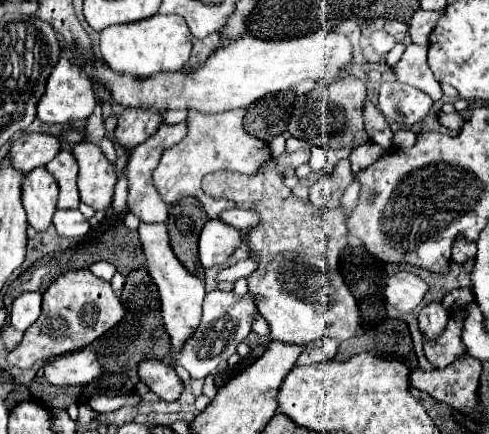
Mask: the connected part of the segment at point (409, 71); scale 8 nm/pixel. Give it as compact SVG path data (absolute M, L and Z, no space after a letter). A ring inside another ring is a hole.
M413 43L407 45L399 63L393 65L393 73L395 73L397 81L413 85L413 87L429 93L435 103L443 97L441 85L437 83L437 79L433 77L431 69L427 65L427 47L413 45Z

